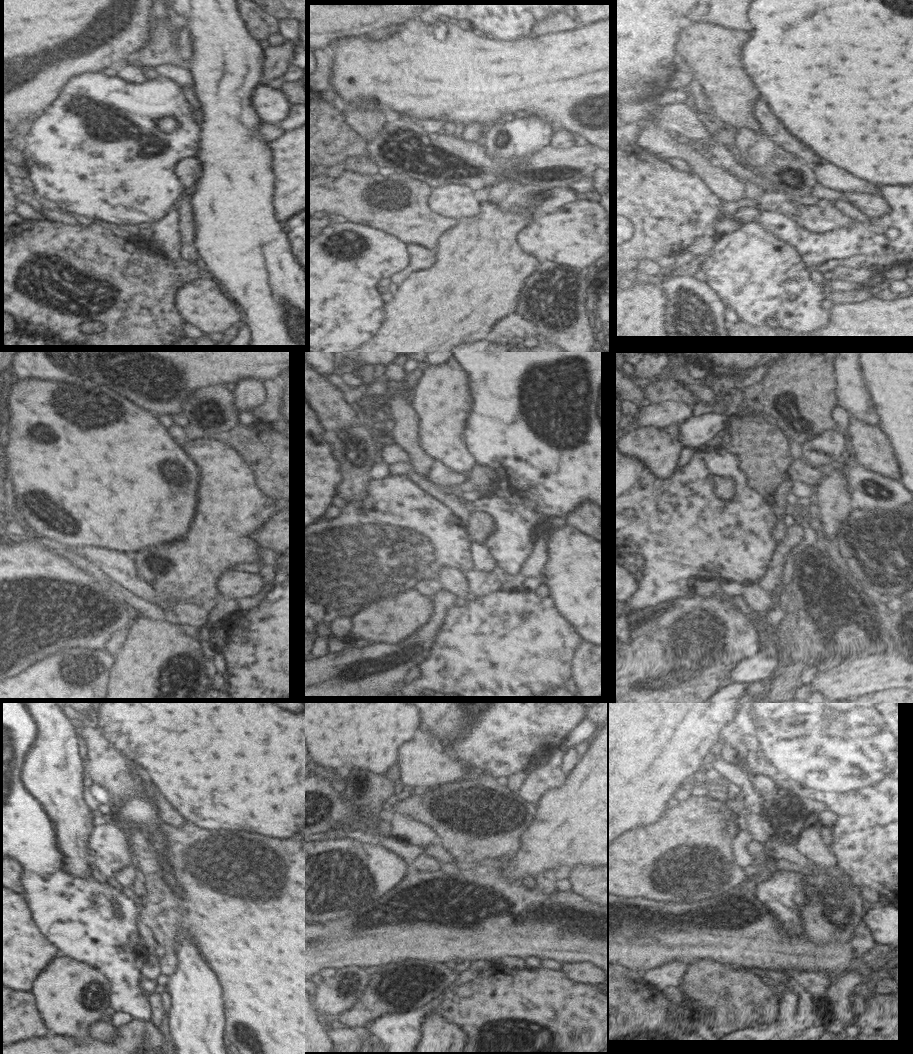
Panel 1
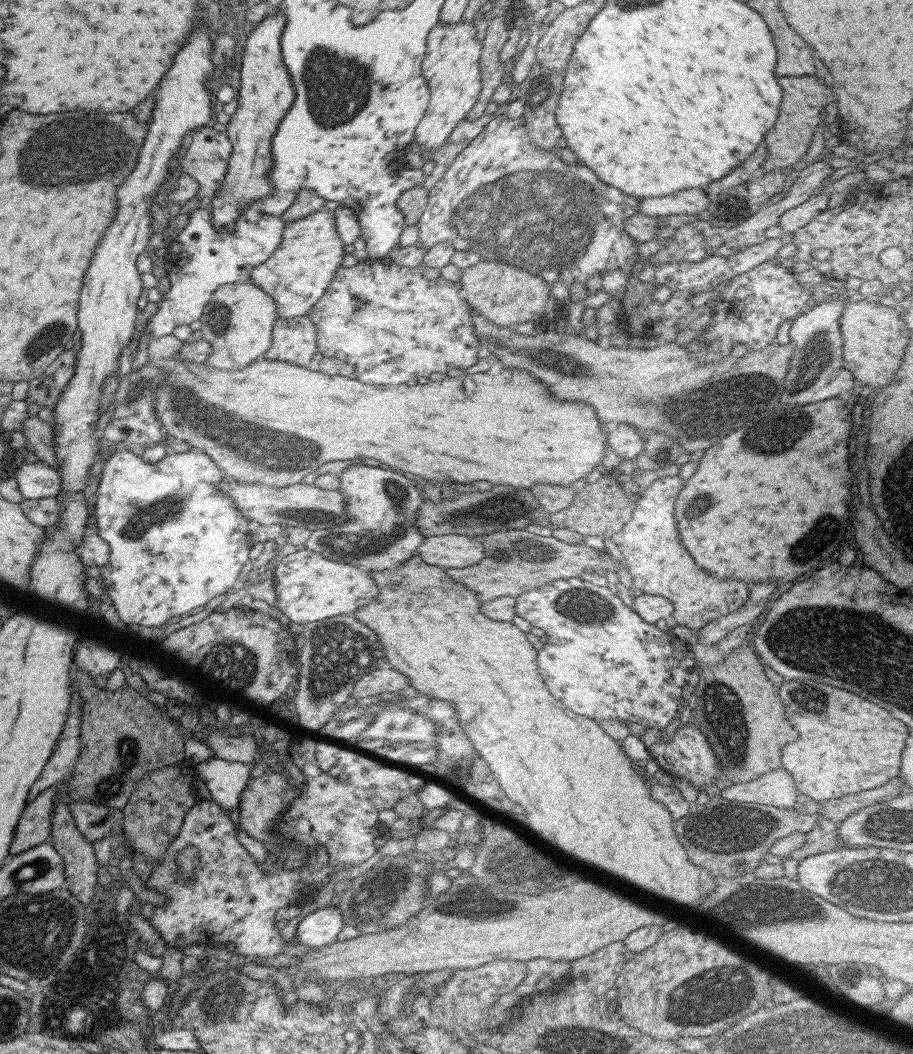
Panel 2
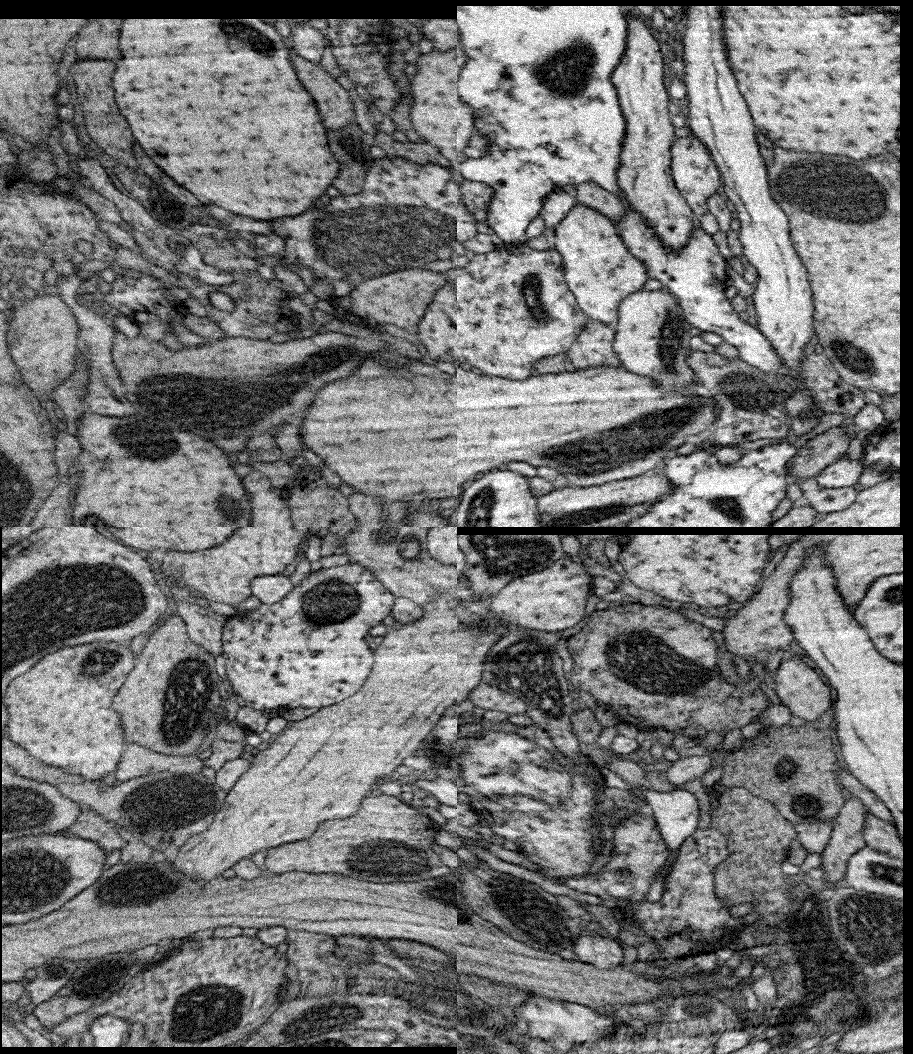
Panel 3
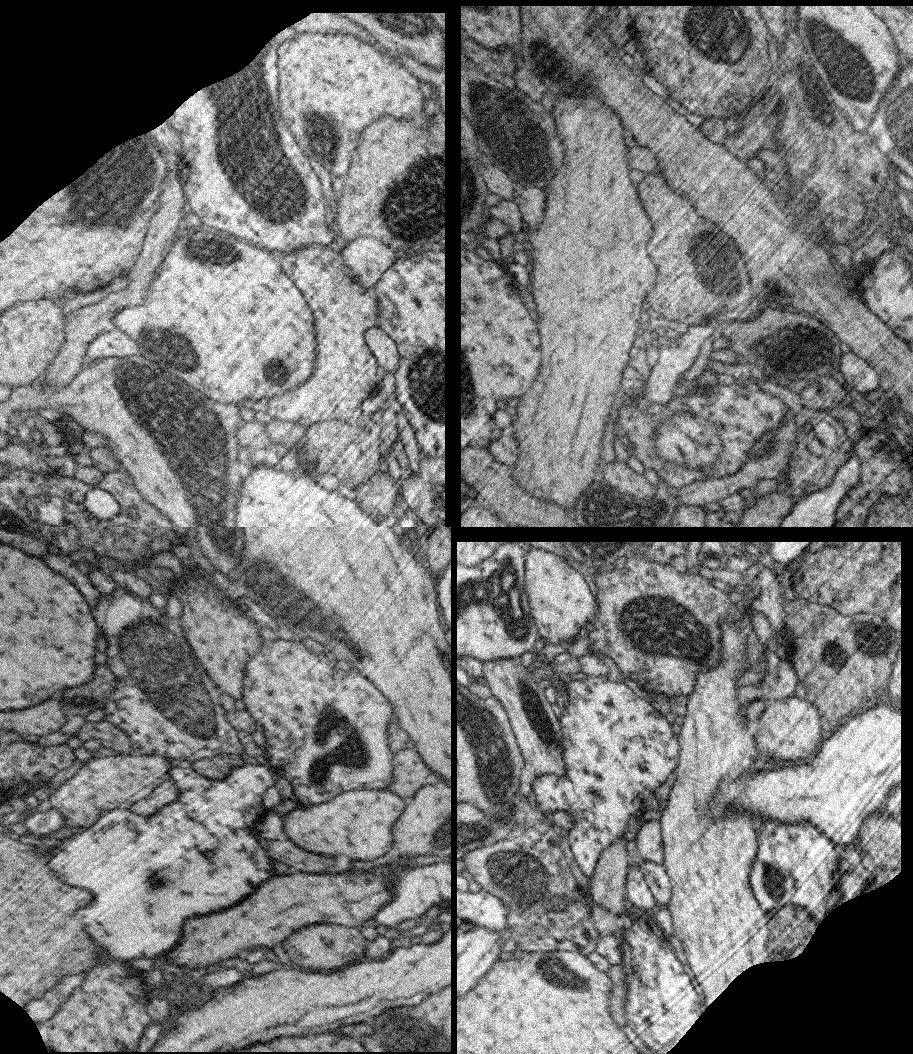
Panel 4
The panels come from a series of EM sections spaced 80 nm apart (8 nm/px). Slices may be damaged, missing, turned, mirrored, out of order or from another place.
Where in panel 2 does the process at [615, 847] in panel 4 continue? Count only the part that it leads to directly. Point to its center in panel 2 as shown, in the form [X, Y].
[41, 438]

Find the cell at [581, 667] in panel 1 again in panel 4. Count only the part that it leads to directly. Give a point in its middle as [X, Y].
[410, 774]

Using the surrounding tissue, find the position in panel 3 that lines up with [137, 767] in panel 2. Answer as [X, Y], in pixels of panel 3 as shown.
[769, 788]

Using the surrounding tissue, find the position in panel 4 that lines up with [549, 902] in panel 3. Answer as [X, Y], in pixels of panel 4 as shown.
[800, 369]

